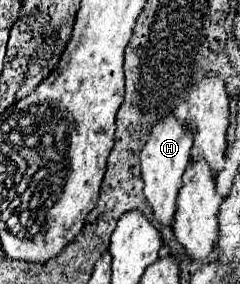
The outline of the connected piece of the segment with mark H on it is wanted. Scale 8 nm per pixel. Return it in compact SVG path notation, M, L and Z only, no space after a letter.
M166 116L162 122L152 124L148 142L140 154L144 196L152 206L154 220L162 226L172 226L176 212L176 196L182 186L182 176L190 164L190 148L192 148L192 132L188 132L188 128L174 116Z

